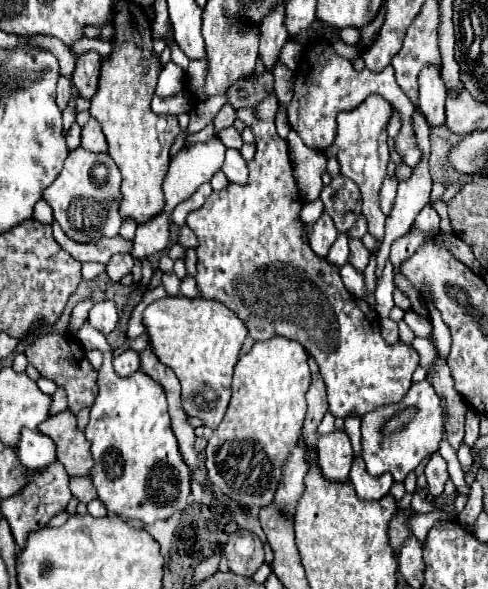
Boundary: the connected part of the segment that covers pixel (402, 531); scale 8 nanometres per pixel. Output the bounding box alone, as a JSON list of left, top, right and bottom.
[390,512,410,554]

